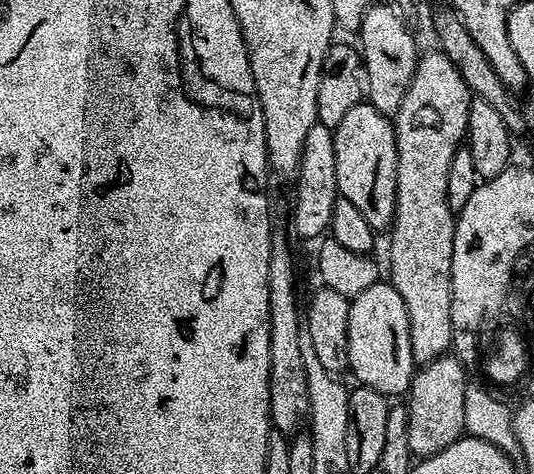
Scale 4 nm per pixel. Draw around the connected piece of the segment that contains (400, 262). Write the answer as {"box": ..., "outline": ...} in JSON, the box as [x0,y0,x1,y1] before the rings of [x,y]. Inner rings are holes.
{"box":[389,52,472,364],"outline":[[[442,52],[424,53],[417,65],[415,75],[405,92],[405,100],[401,100],[401,108],[393,115],[395,123],[395,139],[397,140],[397,196],[395,197],[395,220],[389,227],[391,234],[391,275],[389,281],[401,292],[401,300],[405,300],[405,312],[409,312],[409,340],[413,348],[416,363],[426,364],[435,358],[442,358],[452,349],[451,340],[451,261],[453,260],[453,236],[455,235],[456,215],[449,208],[449,200],[445,196],[445,187],[449,185],[449,164],[453,164],[453,156],[464,145],[467,136],[467,121],[471,107],[472,93],[462,79],[461,72]]]}

